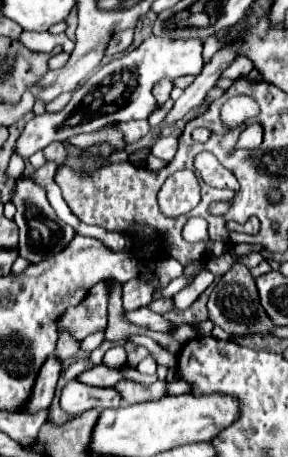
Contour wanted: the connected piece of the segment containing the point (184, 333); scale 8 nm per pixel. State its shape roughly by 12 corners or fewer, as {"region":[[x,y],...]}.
{"region":[[186,323],[174,331],[172,337],[180,343],[196,339],[198,331],[194,325]]}

